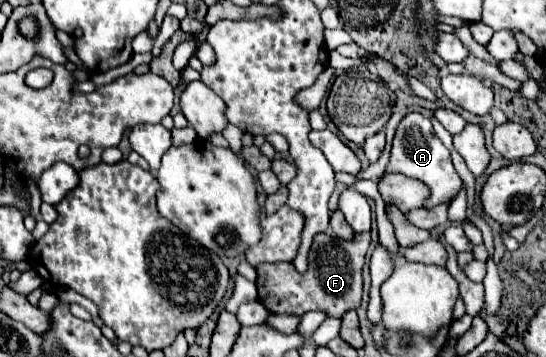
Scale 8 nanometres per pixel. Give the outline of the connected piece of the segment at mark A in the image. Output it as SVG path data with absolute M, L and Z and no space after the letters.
M417 112L407 114L397 128L397 134L395 134L393 146L391 146L391 158L385 168L385 174L393 174L393 172L401 172L407 177L417 178L417 180L429 184L431 194L424 202L424 208L432 208L443 202L450 203L462 186L462 180L451 162L449 150L435 136L431 120Z

